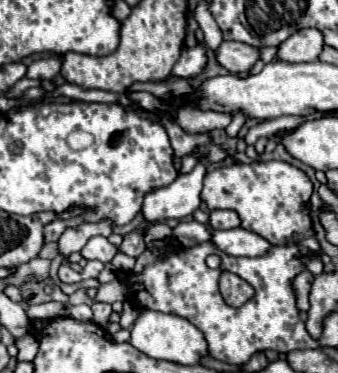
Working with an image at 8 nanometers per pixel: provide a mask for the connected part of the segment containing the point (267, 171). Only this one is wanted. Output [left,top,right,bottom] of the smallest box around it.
[202,161,314,245]

